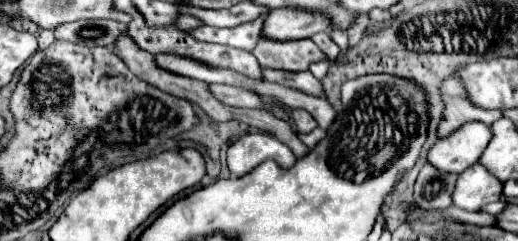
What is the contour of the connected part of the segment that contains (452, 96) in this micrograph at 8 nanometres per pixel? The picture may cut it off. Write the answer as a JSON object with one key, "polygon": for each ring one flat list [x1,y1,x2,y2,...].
{"polygon":[[446,78,446,82,442,82,442,102,444,102,444,114,438,124,438,138,452,134,454,130,458,130,468,122,492,124,502,116,500,110,480,110,474,104,470,106,462,84,454,78]]}

